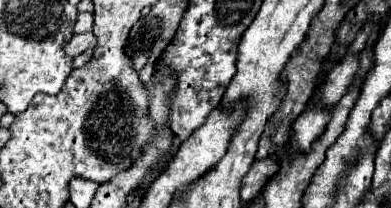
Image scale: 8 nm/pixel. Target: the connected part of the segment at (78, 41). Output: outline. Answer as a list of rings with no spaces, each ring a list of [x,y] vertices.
[[[91,31],[89,33],[81,33],[81,35],[73,35],[69,45],[65,47],[65,53],[69,57],[75,57],[75,55],[87,51],[87,49],[93,49],[95,45],[97,45],[97,41],[95,41],[95,35]]]

